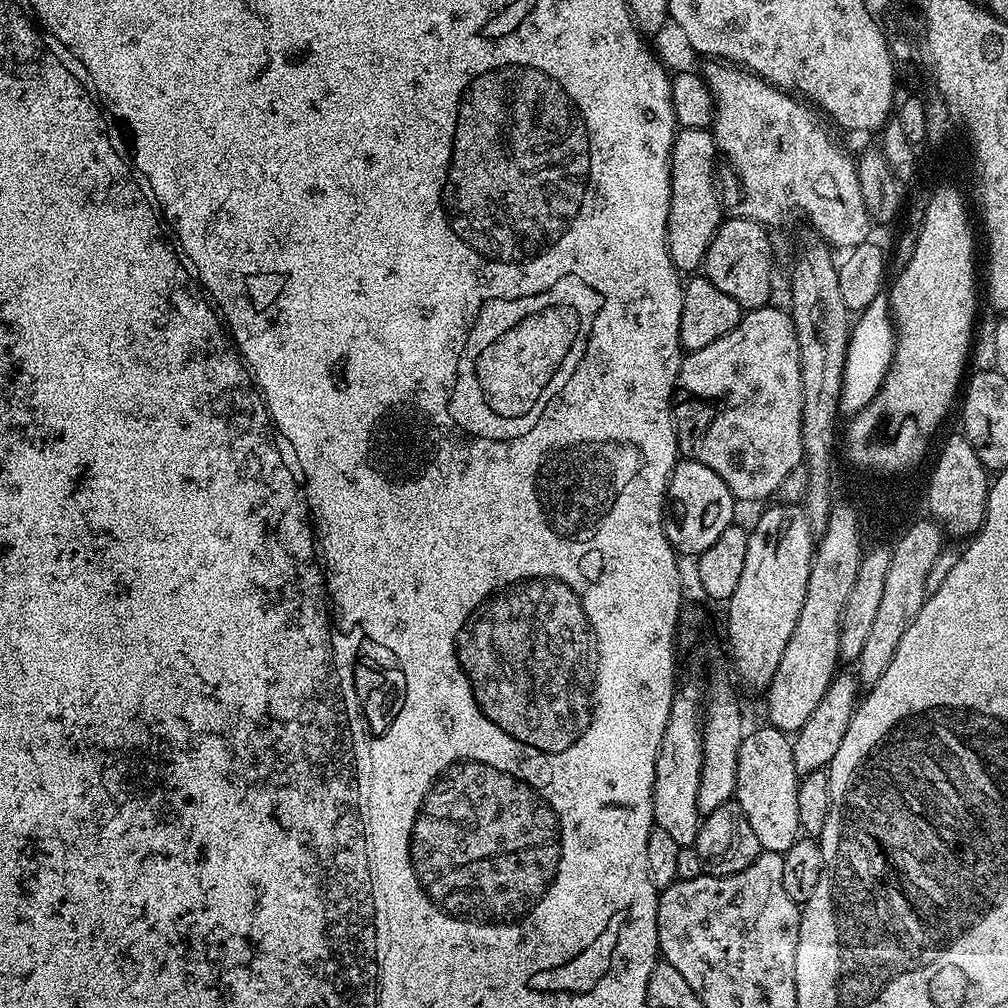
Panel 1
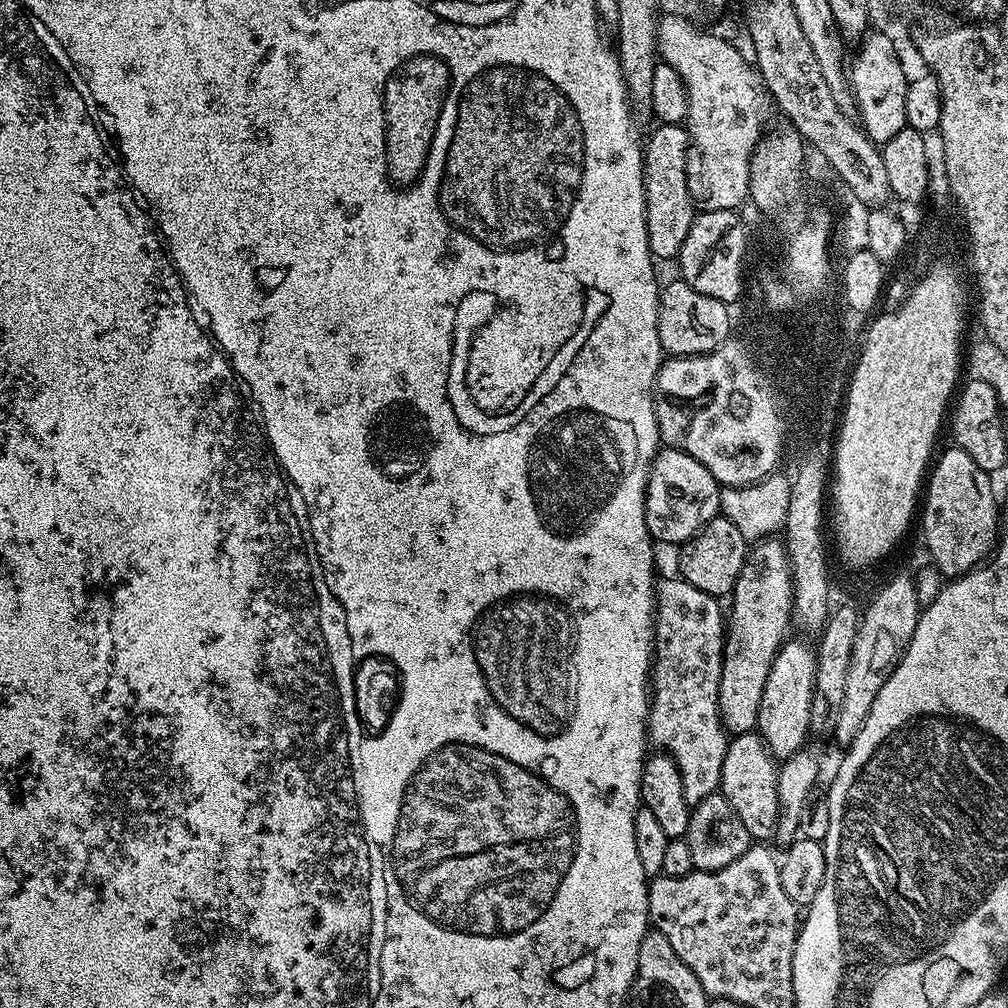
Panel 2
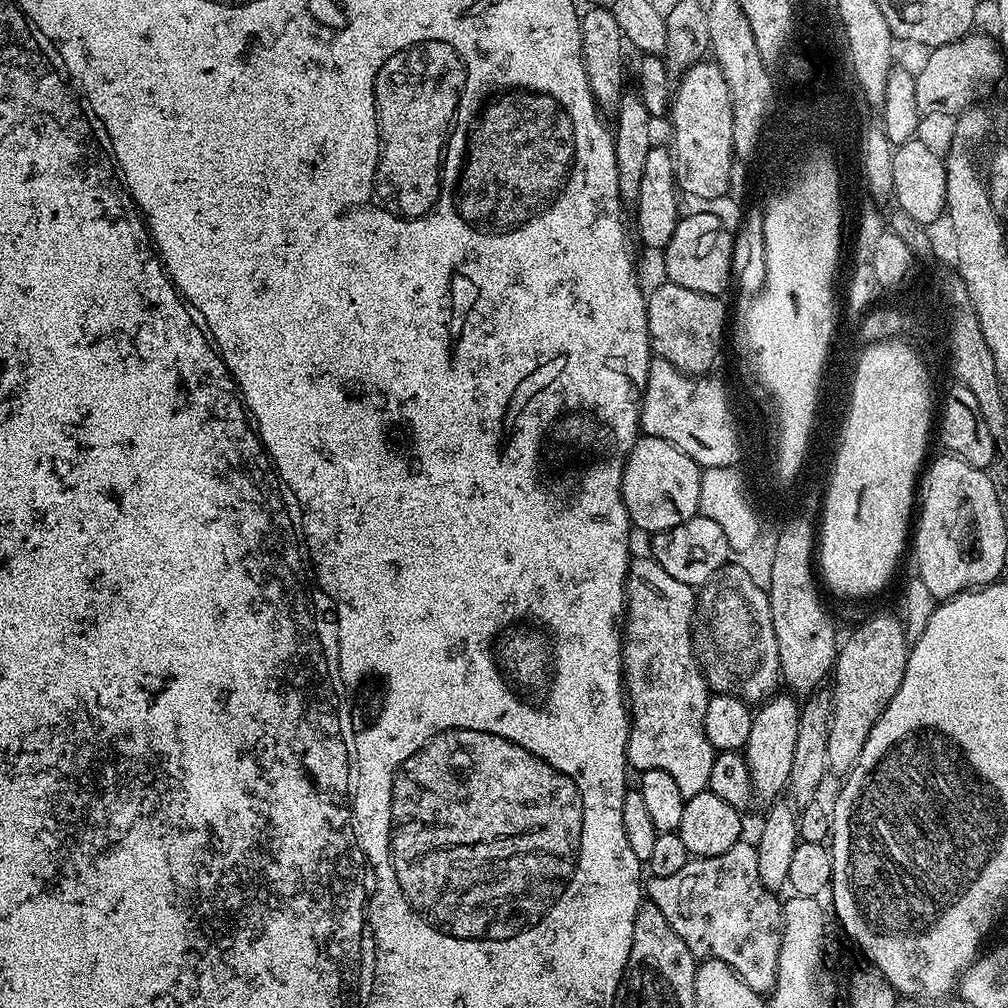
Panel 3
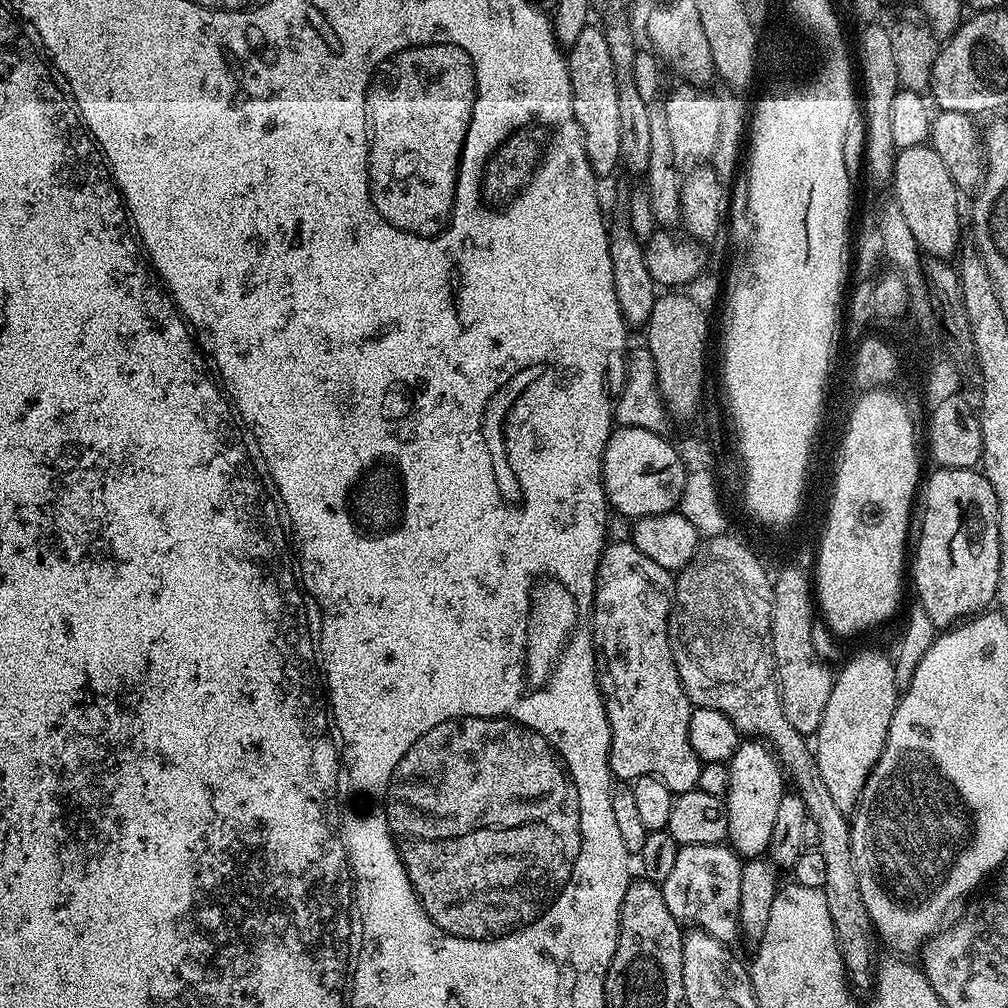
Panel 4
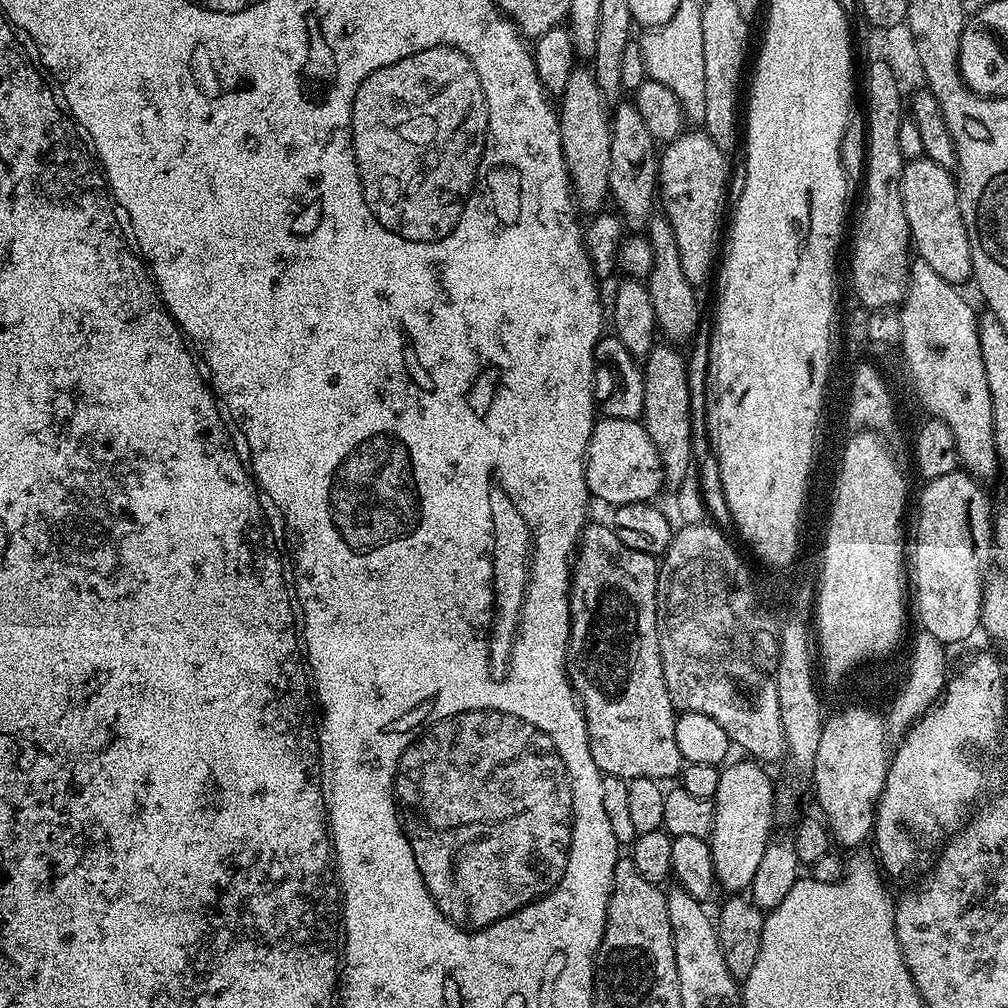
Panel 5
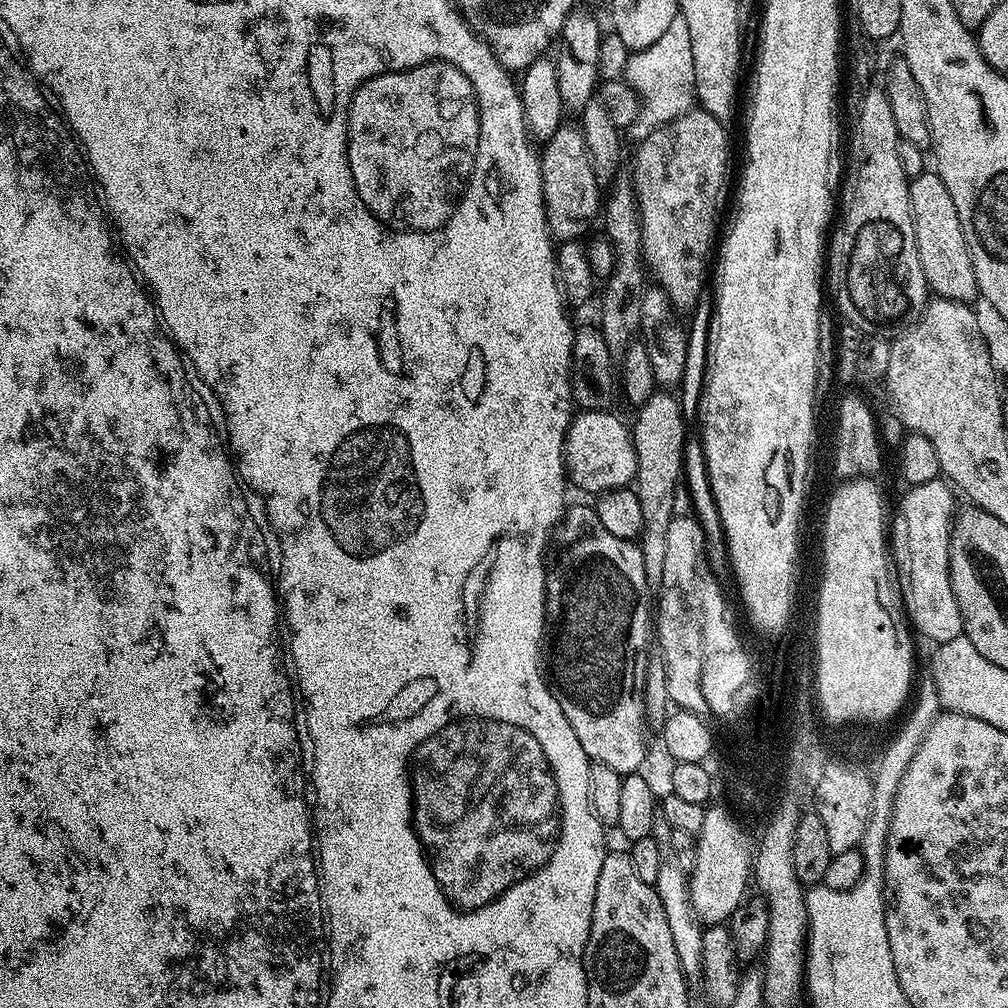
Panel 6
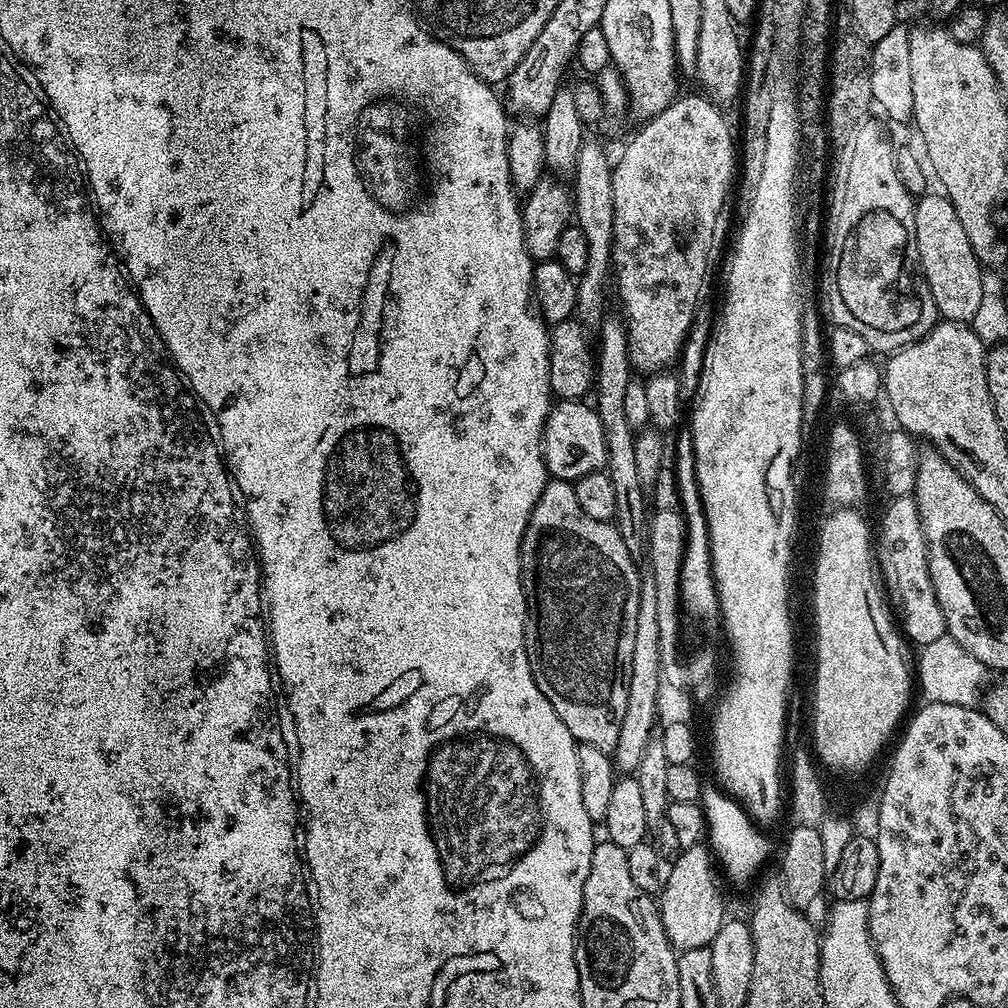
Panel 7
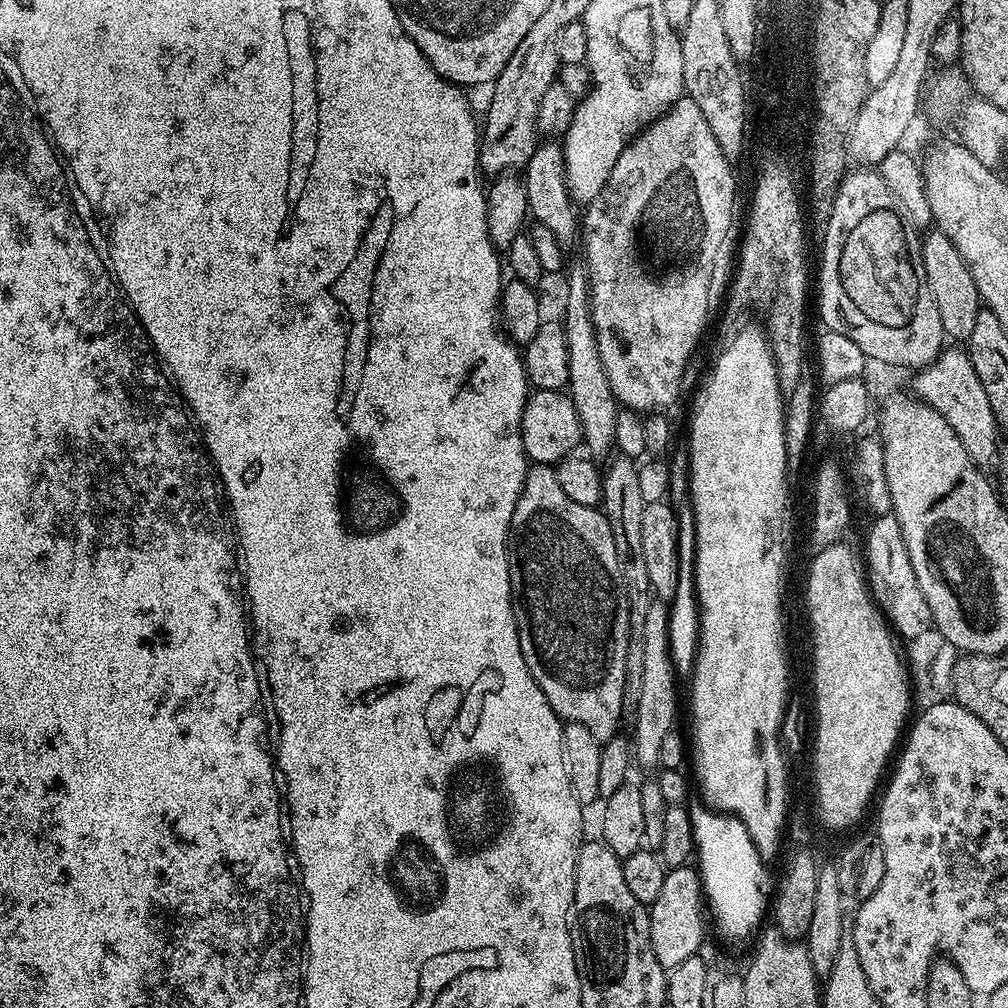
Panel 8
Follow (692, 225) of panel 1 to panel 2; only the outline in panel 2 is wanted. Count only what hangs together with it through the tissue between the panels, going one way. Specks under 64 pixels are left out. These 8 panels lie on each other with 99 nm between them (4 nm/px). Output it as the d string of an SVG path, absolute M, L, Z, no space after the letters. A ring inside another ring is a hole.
M678 124L655 125L652 137L646 140L642 151L644 154L644 193L646 194L646 228L648 230L648 245L657 261L679 257L682 242L686 242L686 234L690 234L692 219L698 215L697 209L692 209L692 192L688 189L688 148L690 152L690 137L687 127Z

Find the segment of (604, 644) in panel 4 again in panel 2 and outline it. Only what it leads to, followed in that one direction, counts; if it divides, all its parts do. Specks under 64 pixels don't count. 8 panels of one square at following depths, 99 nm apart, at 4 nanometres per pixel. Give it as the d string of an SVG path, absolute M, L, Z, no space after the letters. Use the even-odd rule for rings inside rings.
M683 578L661 579L656 585L656 634L654 637L654 659L650 673L650 703L648 705L647 743L653 749L672 757L682 778L683 797L688 797L692 784L704 784L704 788L720 787L722 758L730 739L720 720L718 706L718 682L722 678L724 661L724 638L726 616L720 613L721 601L717 597L690 586Z

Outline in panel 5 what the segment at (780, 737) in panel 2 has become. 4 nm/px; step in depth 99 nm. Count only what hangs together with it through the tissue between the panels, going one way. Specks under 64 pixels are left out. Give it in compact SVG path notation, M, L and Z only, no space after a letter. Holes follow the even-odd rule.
M740 758L737 764L729 763L720 768L718 778L718 790L716 791L716 813L714 814L714 826L710 837L712 849L712 861L716 871L716 882L725 893L740 894L751 889L754 873L758 871L758 865L762 862L762 854L766 854L768 841L774 835L774 817L776 815L776 788L772 780L763 772L757 761L751 758Z

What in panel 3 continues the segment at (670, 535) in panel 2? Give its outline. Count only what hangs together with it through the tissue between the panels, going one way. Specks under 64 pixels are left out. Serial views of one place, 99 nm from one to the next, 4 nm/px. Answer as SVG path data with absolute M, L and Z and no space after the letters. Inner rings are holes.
M641 435L624 461L620 493L633 529L655 534L674 530L698 515L699 482L702 468L682 450L662 438Z

